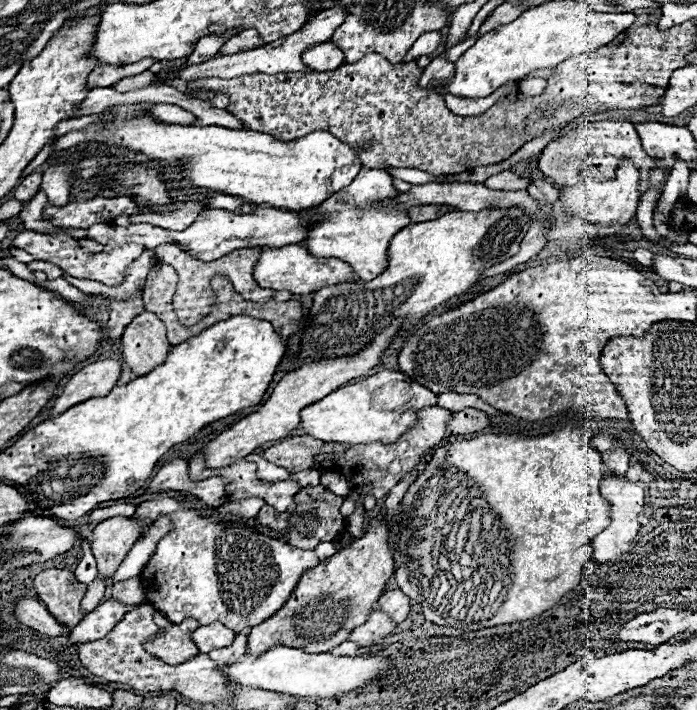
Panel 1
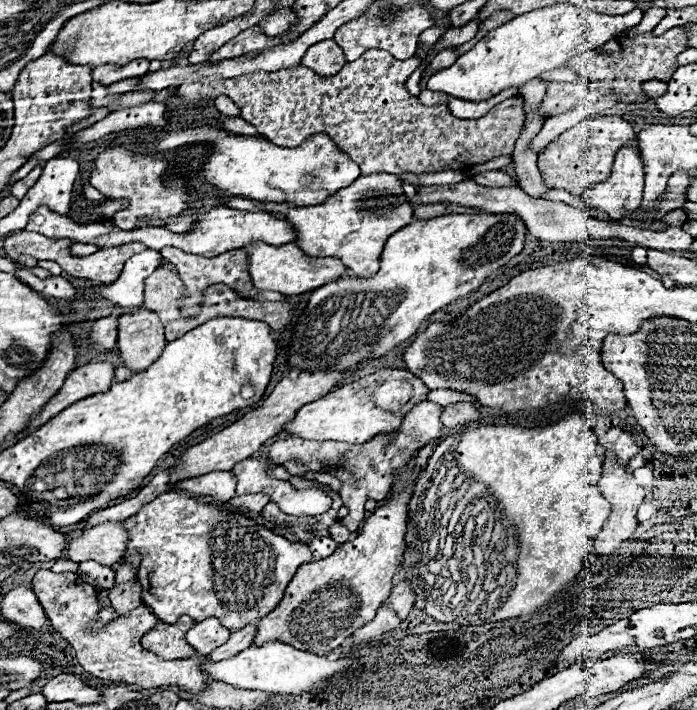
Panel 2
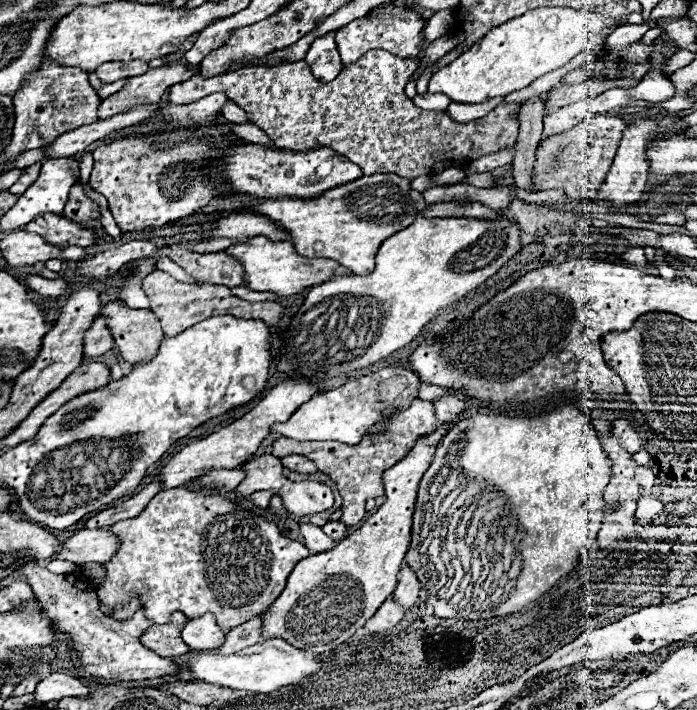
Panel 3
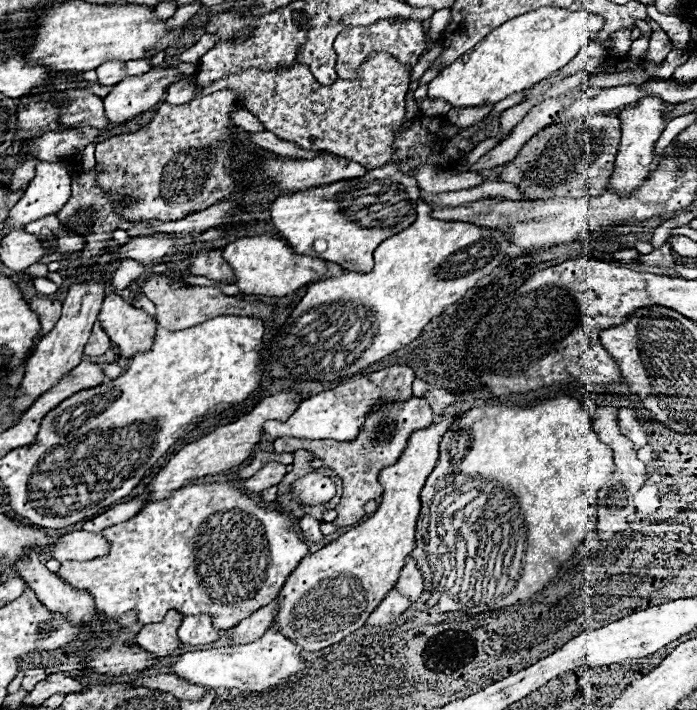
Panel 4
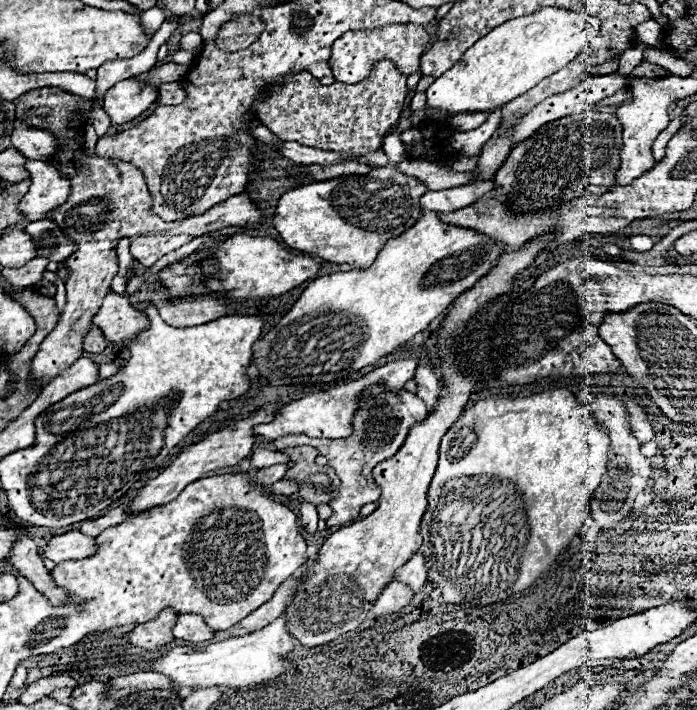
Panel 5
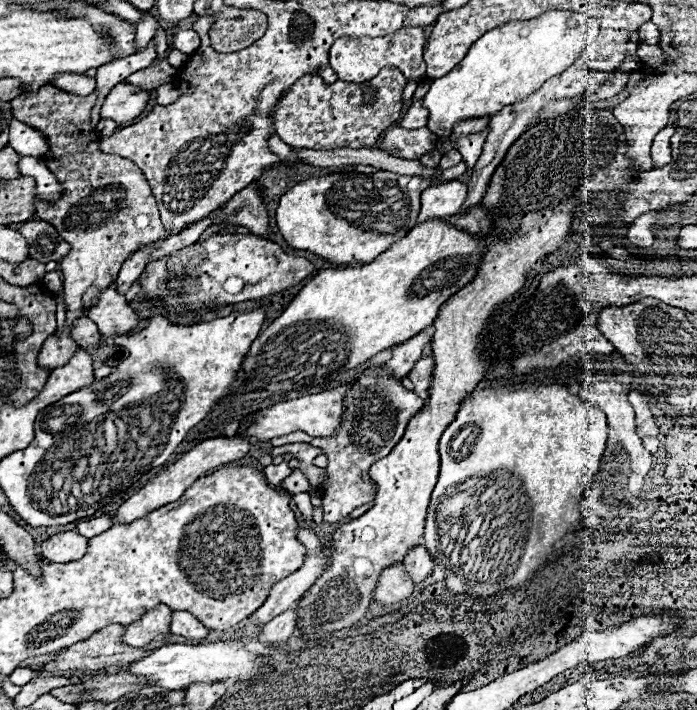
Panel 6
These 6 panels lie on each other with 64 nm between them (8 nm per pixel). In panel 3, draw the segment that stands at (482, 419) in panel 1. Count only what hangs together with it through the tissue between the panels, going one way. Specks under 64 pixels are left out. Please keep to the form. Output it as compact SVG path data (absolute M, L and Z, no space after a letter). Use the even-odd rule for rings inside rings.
M442 396L438 400L432 400L434 404L434 410L436 410L436 418L442 422L442 424L454 424L460 416L462 410L466 410L468 406L458 400L456 396Z

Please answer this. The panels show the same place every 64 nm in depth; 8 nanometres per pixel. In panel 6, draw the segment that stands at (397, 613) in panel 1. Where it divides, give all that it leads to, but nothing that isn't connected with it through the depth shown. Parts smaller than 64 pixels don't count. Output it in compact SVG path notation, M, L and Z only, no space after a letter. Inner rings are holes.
M418 544L418 546L408 550L408 554L404 558L404 566L406 566L408 576L418 584L432 572L434 558L430 556L430 552L426 550L424 544Z

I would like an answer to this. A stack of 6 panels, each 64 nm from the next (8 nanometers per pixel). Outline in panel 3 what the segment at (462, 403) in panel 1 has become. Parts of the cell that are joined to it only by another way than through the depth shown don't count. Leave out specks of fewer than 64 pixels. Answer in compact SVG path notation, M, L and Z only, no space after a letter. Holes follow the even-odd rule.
M420 382L420 392L418 392L418 396L420 396L422 400L434 400L434 398L440 398L440 396L446 396L446 394L448 394L446 388Z

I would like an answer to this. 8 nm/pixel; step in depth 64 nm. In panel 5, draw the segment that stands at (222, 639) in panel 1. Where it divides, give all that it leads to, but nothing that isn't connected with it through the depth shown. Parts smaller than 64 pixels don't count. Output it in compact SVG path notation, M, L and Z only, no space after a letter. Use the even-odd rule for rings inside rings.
M178 614L178 620L172 628L174 636L188 642L204 642L214 636L214 630L206 626L198 614Z

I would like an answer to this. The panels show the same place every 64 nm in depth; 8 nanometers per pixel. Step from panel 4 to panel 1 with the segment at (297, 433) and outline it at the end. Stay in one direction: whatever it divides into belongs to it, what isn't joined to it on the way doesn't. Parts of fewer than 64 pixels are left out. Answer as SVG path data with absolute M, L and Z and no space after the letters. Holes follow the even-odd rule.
M382 370L368 376L362 382L348 384L330 392L316 404L306 406L300 412L300 428L306 436L324 442L346 442L346 444L392 444L406 432L416 418L416 410L424 406L436 406L436 394L422 388L410 376L396 370Z

